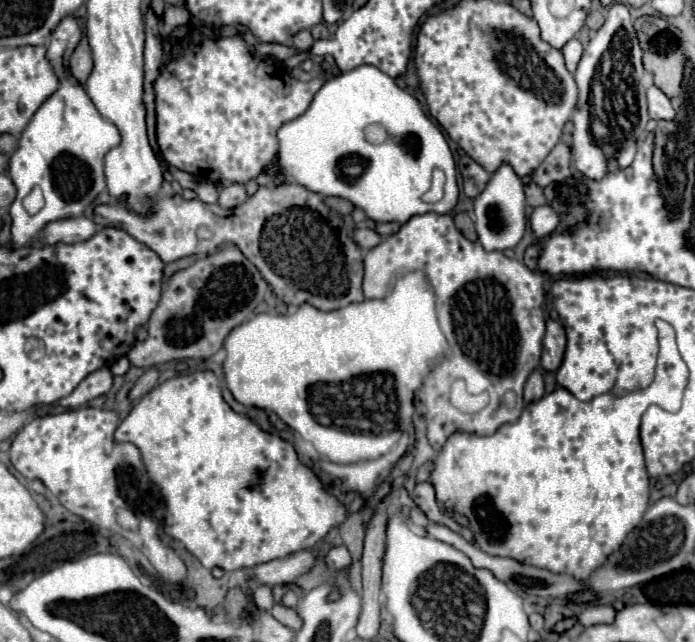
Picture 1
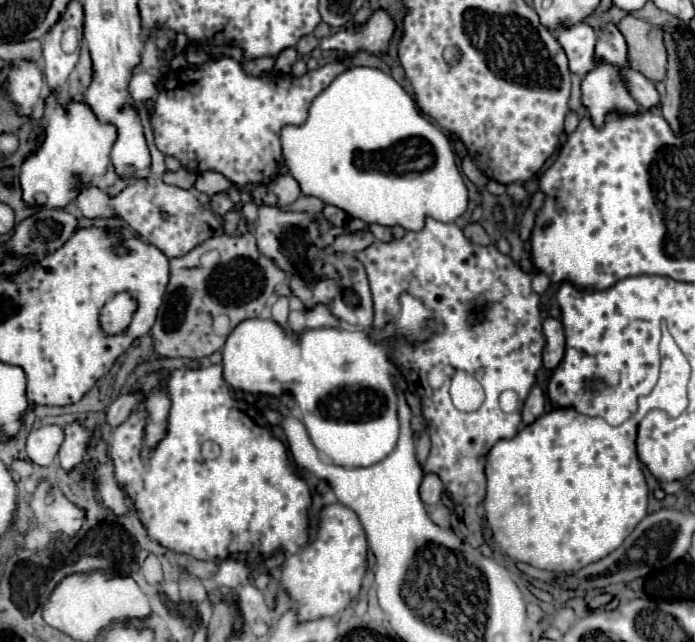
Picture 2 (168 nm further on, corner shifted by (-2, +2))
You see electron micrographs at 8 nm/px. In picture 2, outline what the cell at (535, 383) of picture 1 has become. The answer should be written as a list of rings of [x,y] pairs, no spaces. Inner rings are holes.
[[[534,386],[524,402],[524,410],[522,410],[522,424],[528,426],[530,422],[534,422],[538,416],[542,416],[544,412],[544,394],[540,390],[540,386]]]

